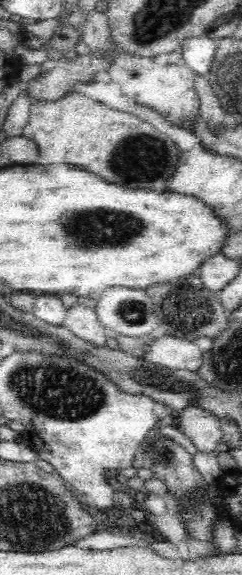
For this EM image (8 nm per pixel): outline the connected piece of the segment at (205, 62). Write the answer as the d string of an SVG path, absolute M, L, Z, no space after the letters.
M208 36L191 37L181 45L184 64L191 68L194 74L207 76L212 67L218 41L208 39Z

